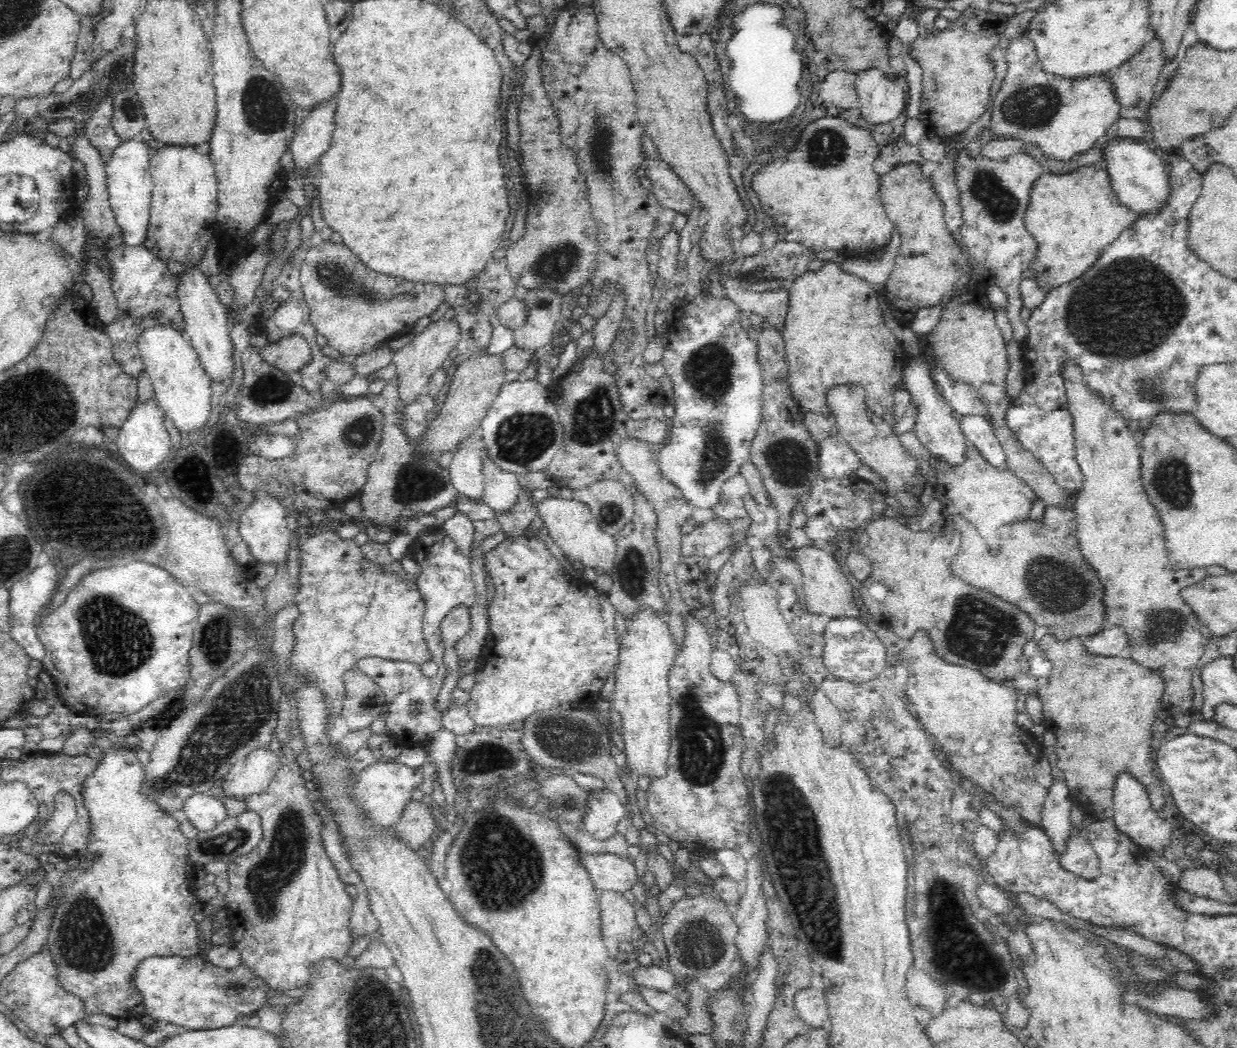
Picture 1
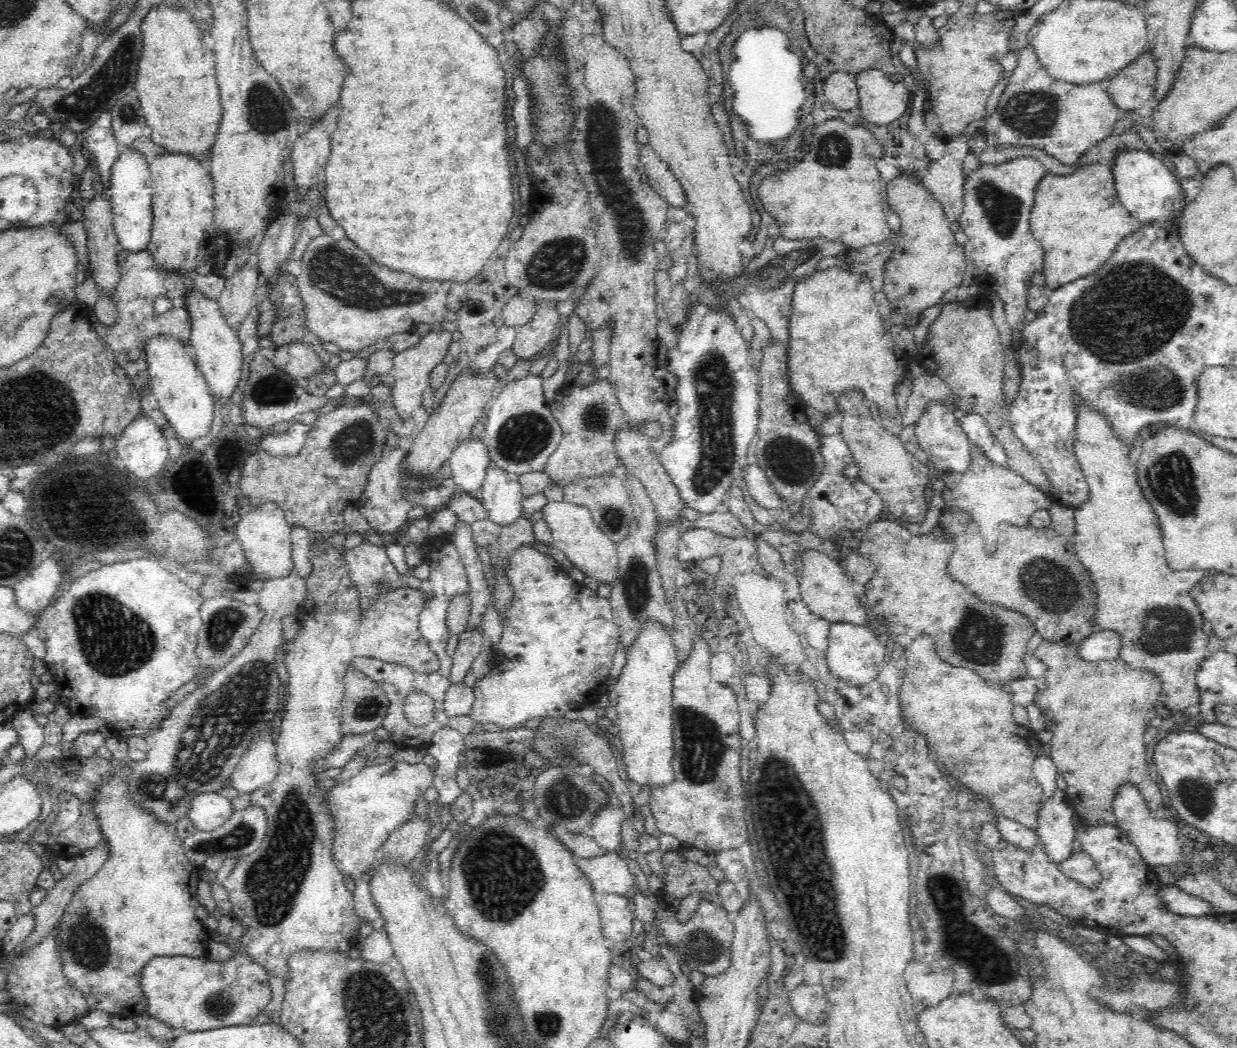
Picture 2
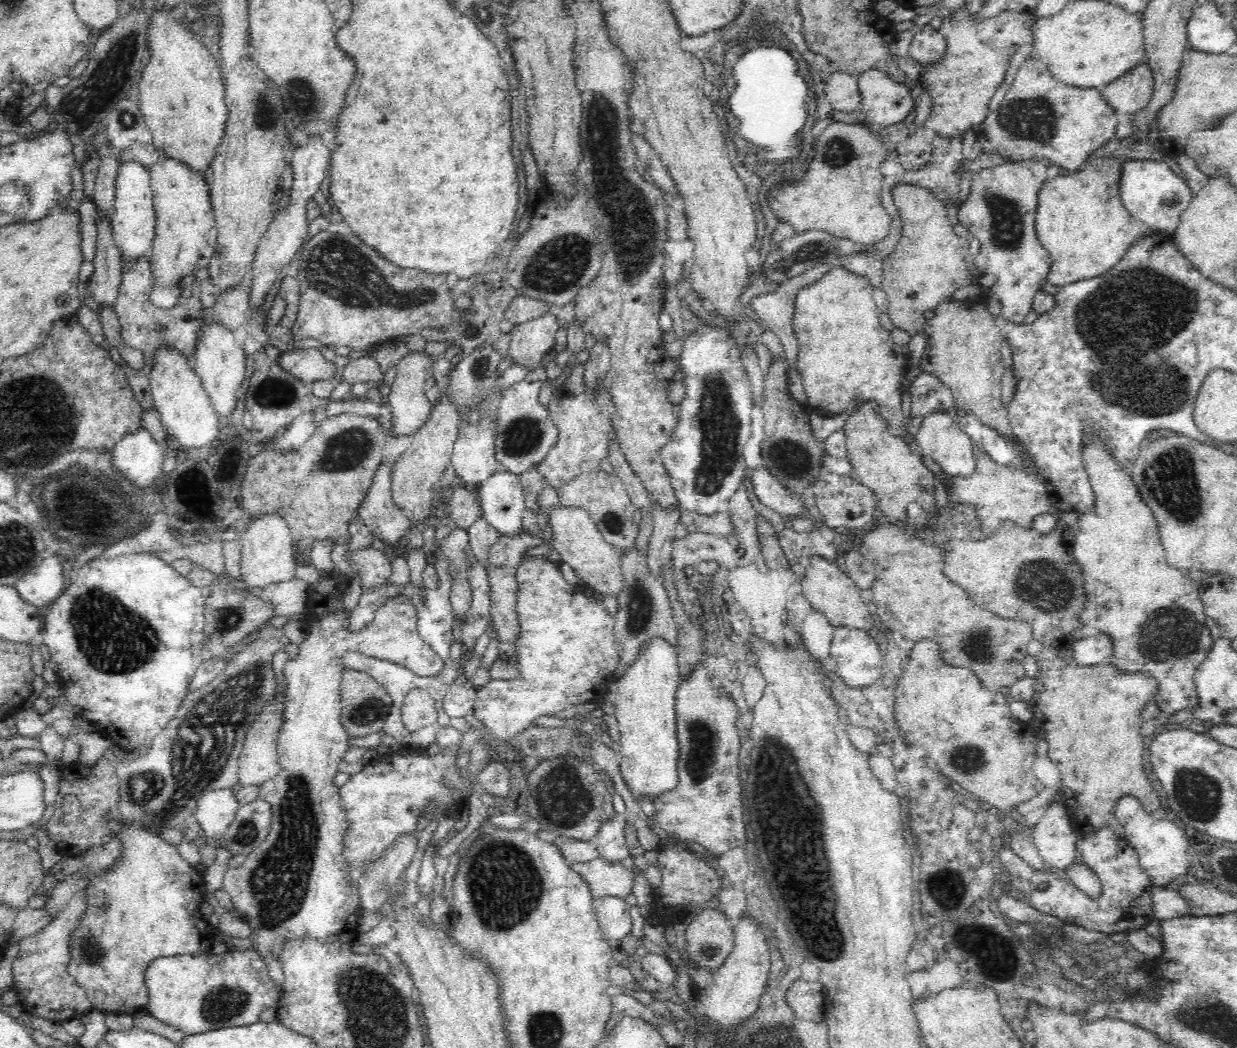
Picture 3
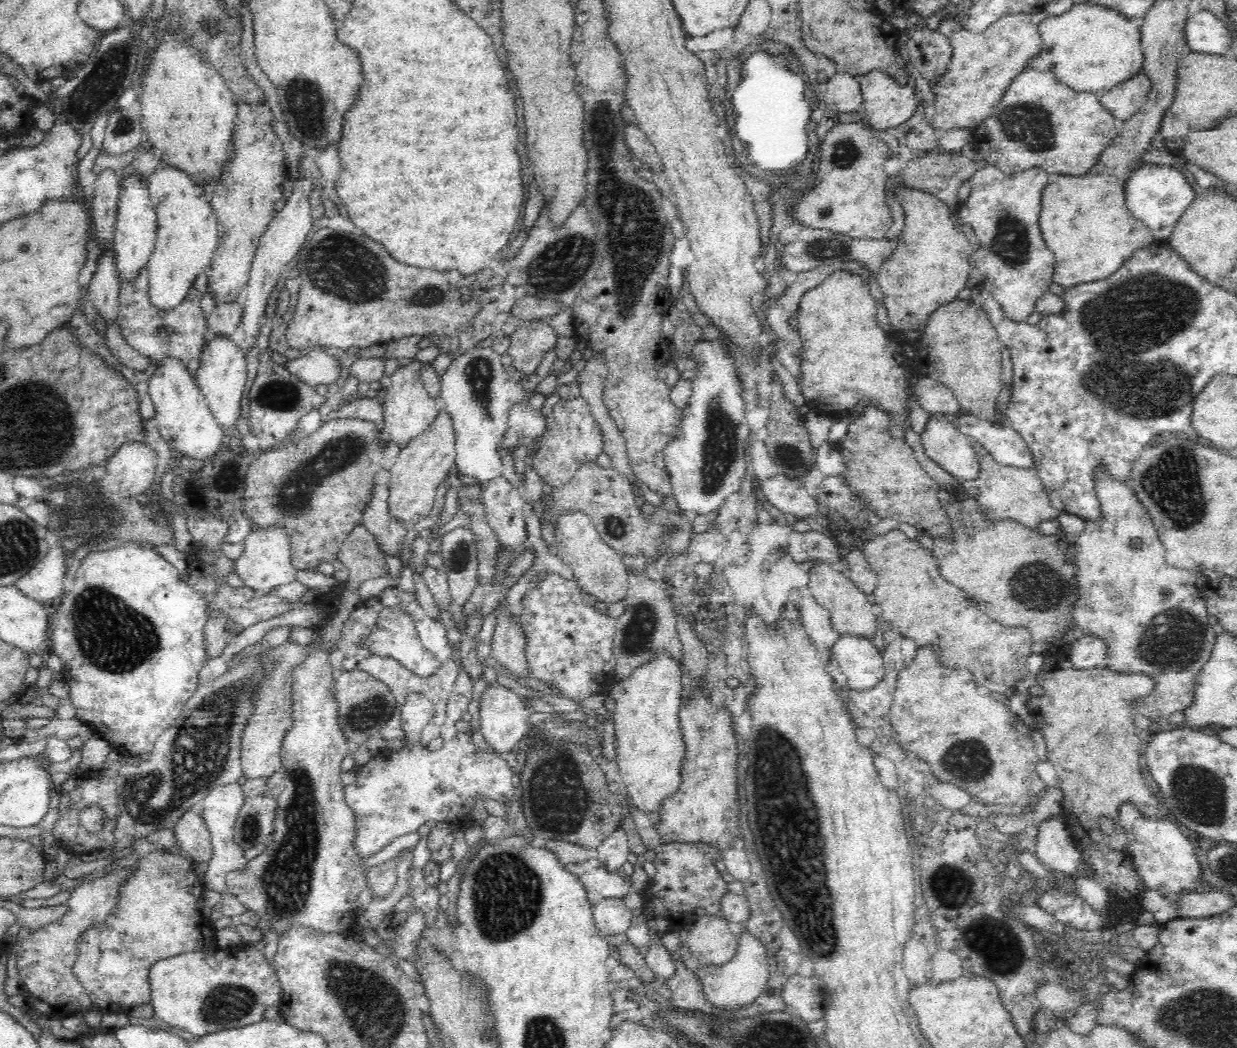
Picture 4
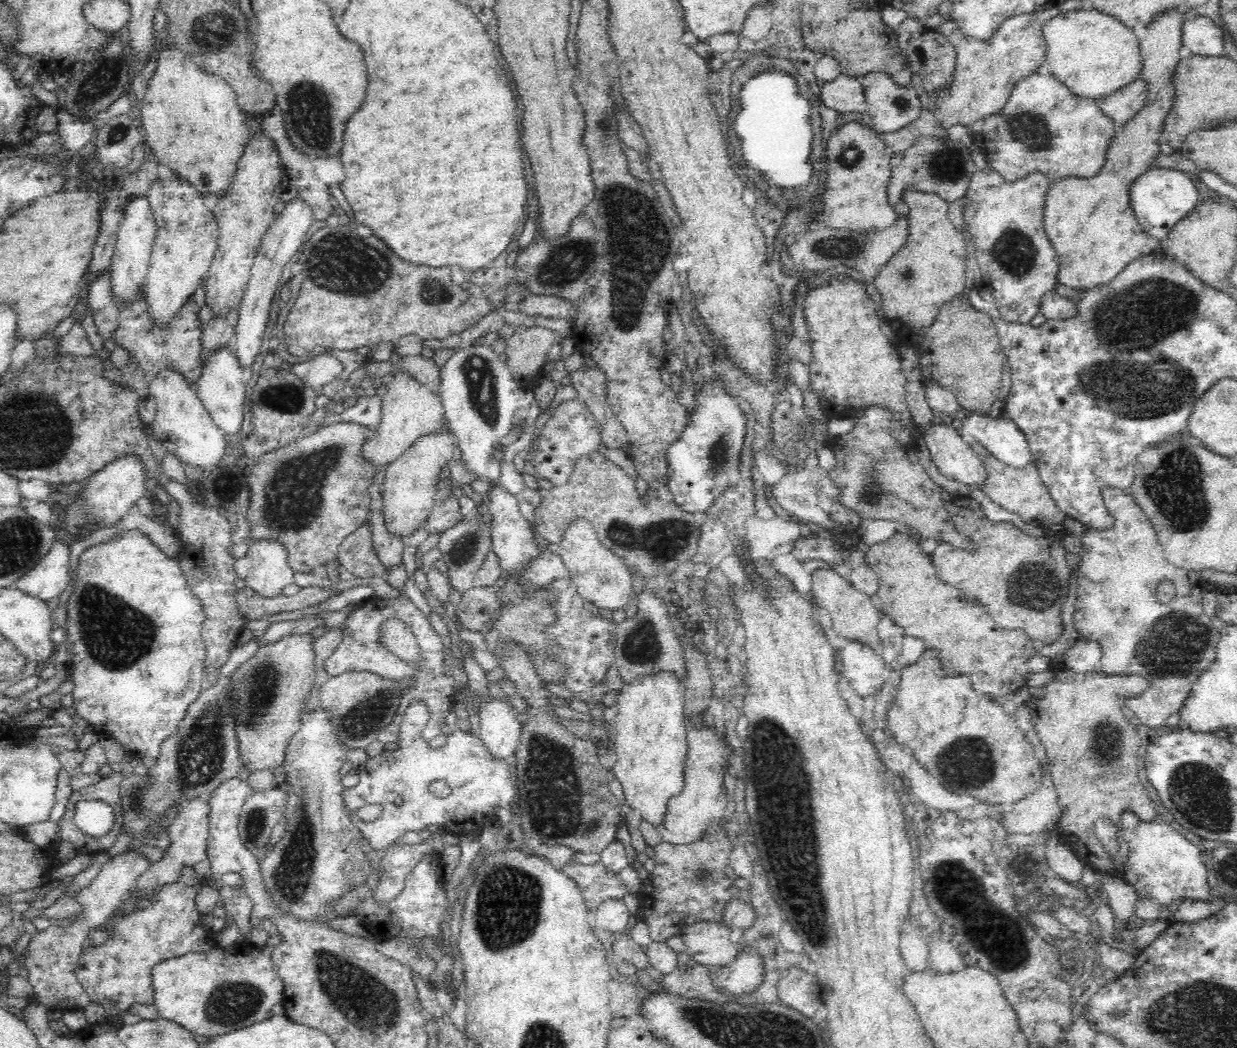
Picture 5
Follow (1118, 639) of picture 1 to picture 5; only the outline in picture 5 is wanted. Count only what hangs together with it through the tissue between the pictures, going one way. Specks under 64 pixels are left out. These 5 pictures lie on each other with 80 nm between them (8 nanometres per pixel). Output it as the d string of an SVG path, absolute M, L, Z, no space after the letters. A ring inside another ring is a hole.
M1079 638L1074 646L1056 660L1072 672L1092 674L1098 670L1101 658L1102 650L1098 643Z

